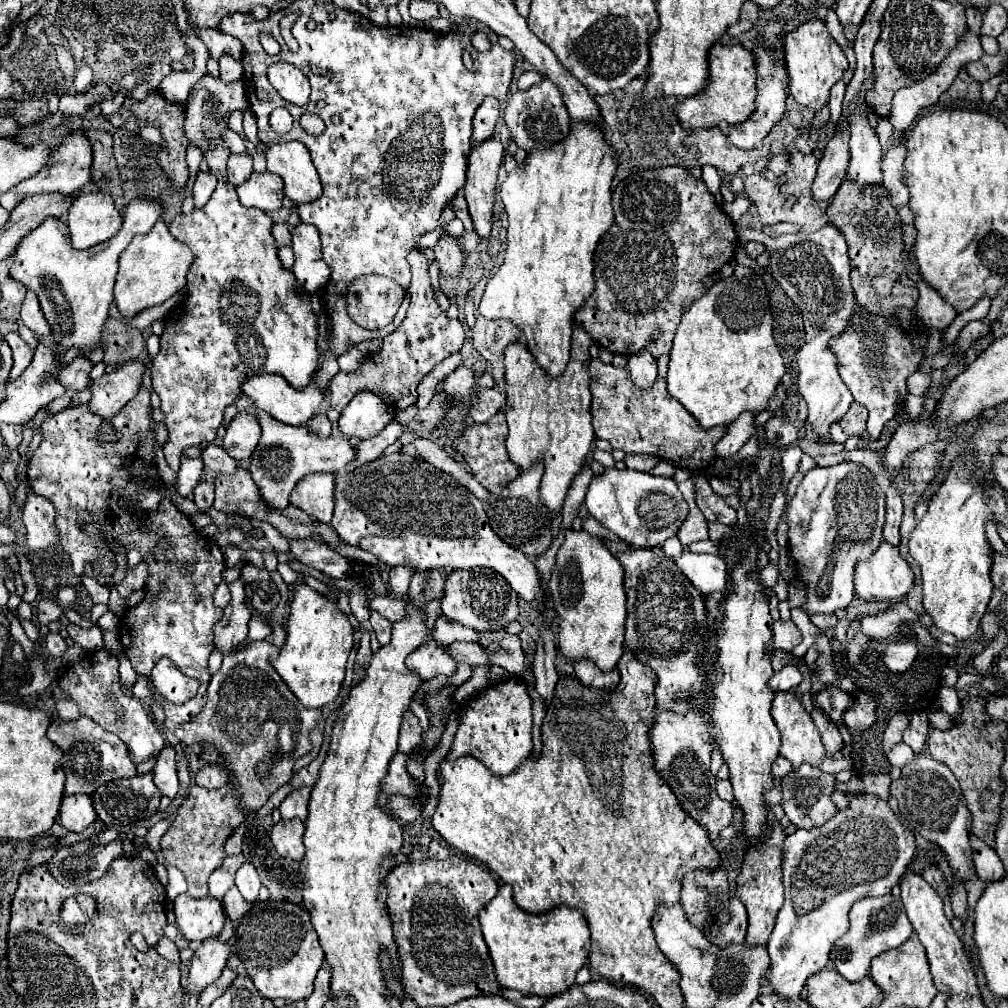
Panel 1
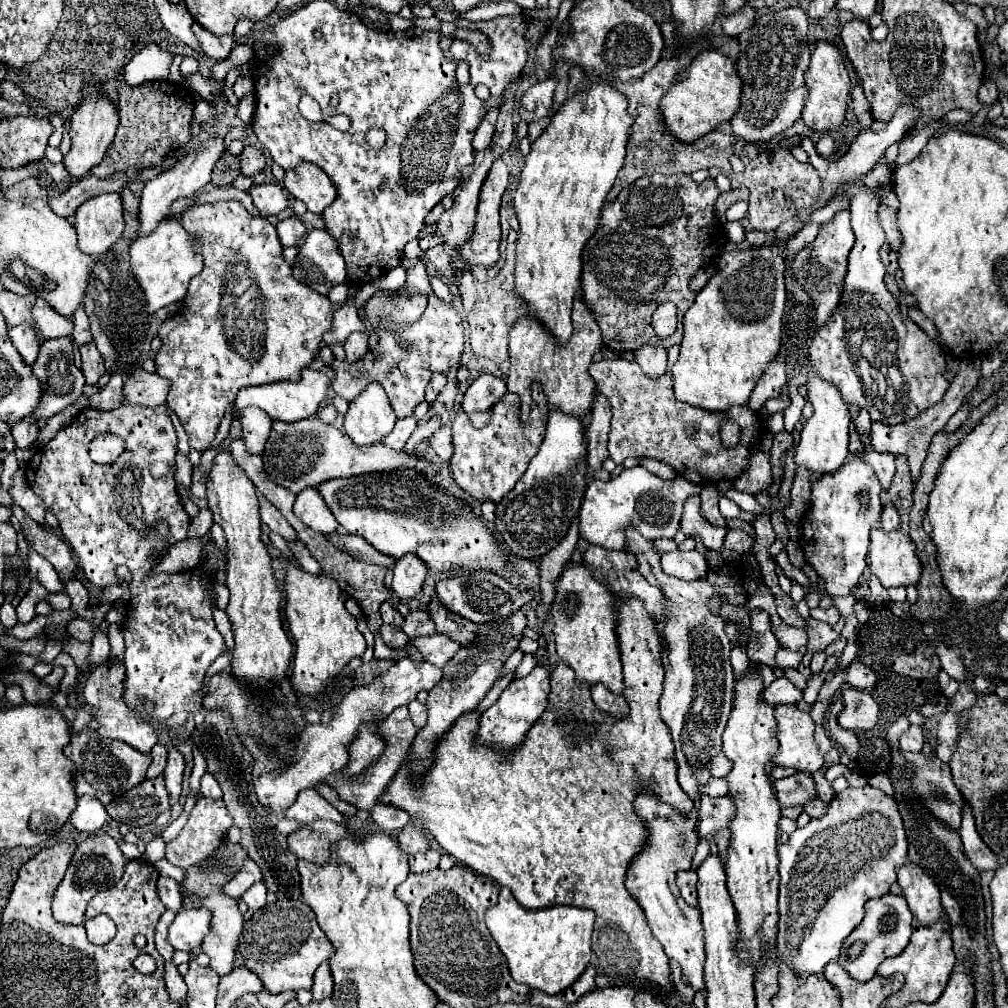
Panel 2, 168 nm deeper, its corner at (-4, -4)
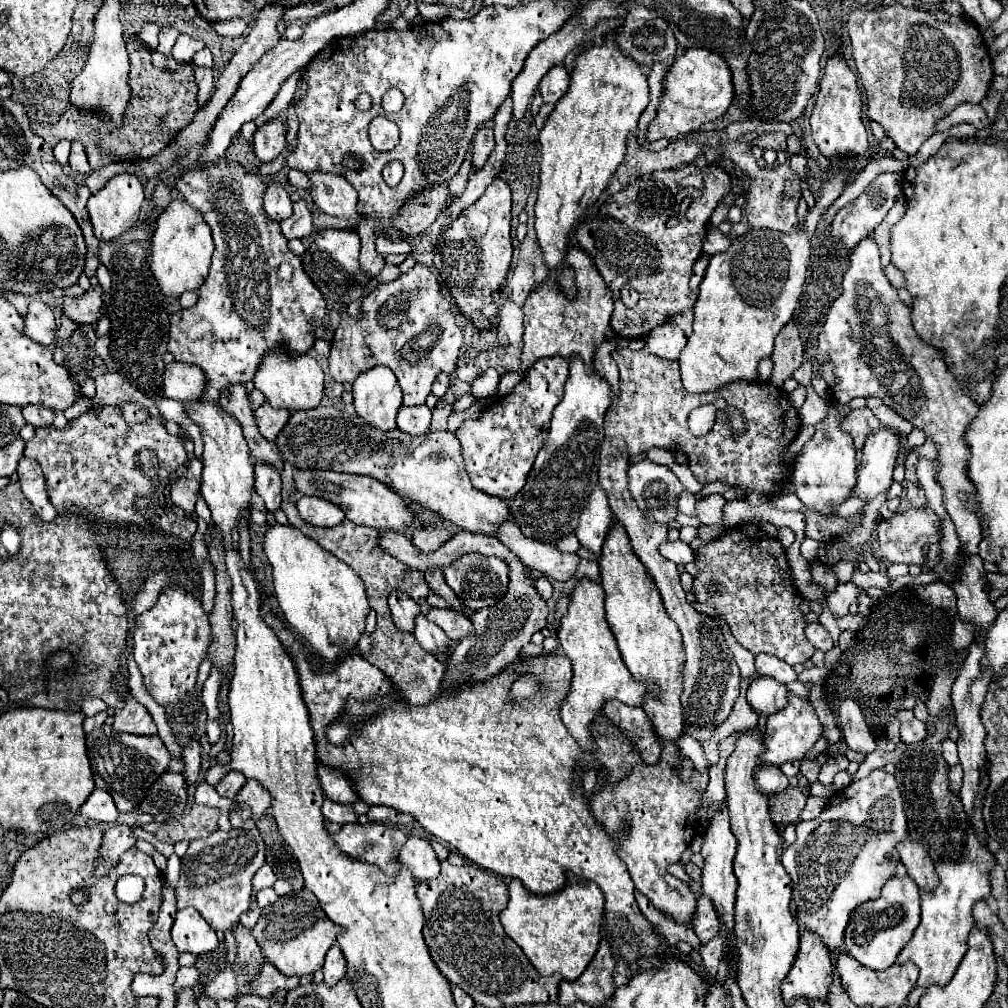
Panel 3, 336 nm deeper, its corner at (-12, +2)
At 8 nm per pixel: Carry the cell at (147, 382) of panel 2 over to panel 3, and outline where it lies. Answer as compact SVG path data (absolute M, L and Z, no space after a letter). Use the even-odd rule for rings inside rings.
M170 363L164 369L162 395L190 403L198 399L204 391L204 373L188 363Z

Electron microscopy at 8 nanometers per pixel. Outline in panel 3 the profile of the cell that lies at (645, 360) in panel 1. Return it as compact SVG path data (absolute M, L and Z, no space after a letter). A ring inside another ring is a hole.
M664 323L646 337L646 349L662 359L676 361L686 345L684 331L676 323Z

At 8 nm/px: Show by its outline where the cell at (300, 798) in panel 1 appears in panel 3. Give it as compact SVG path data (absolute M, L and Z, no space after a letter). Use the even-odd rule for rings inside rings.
M324 799L322 815L324 815L326 821L340 823L340 825L356 823L356 815L354 815L352 805L342 805L342 803L336 803L336 801L330 801L330 799Z

